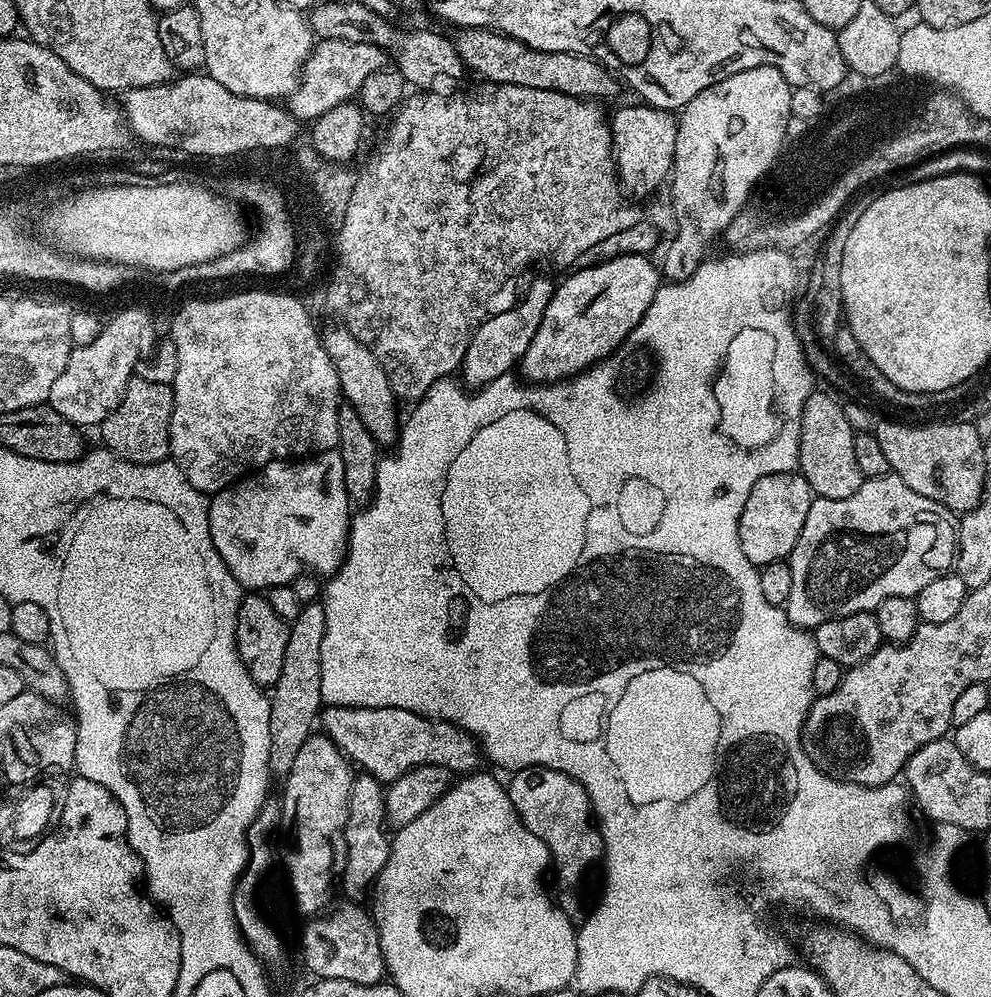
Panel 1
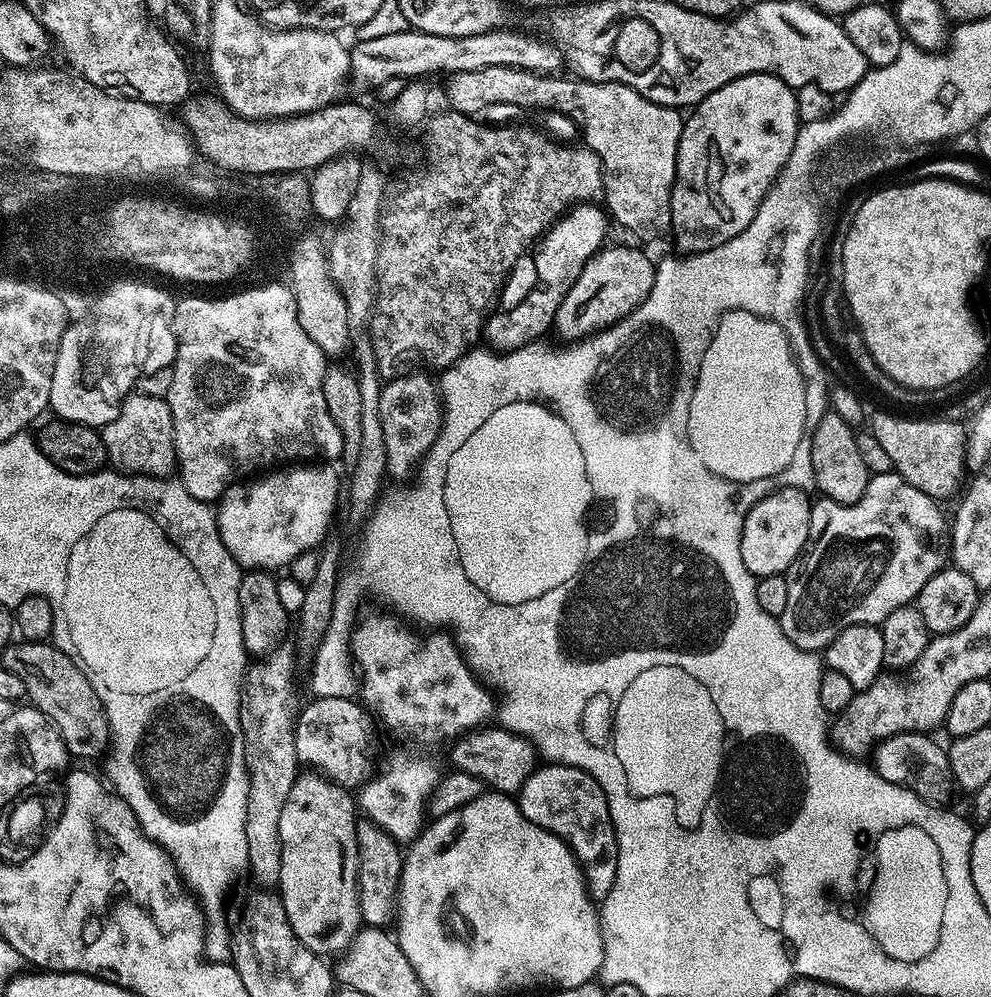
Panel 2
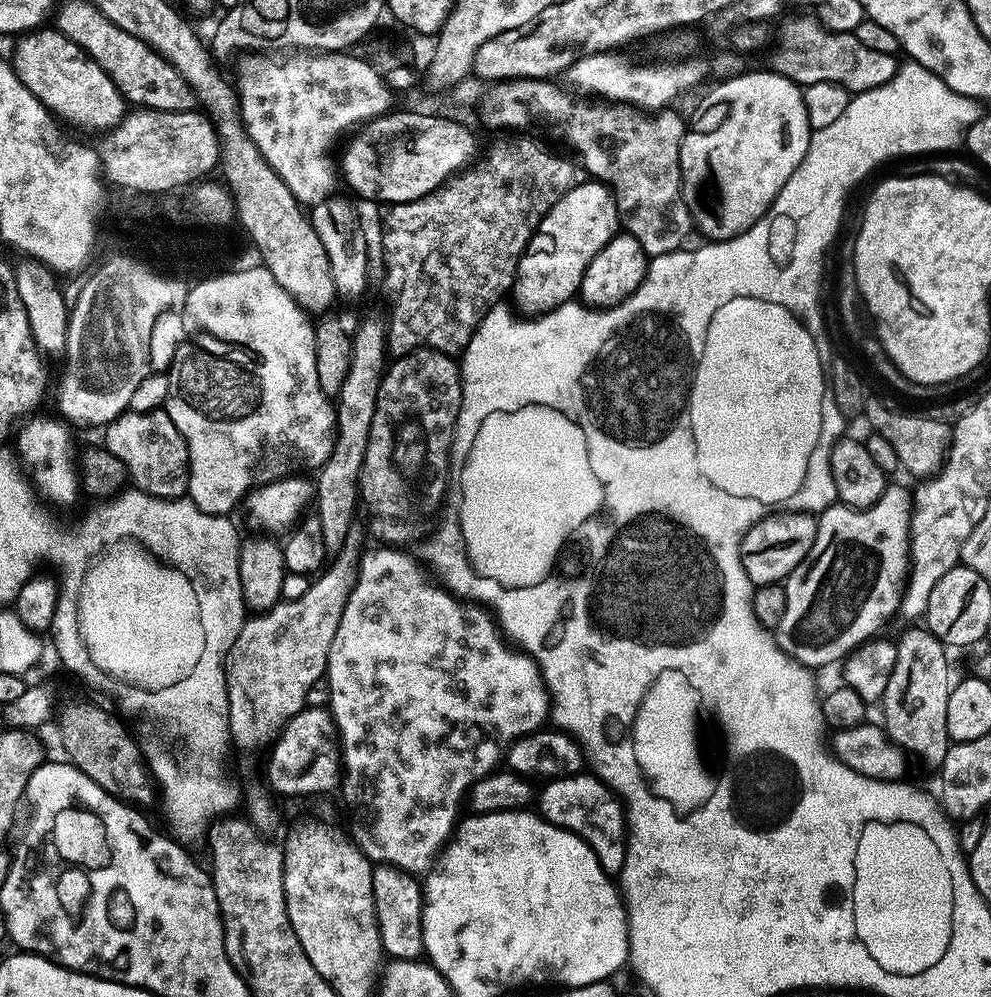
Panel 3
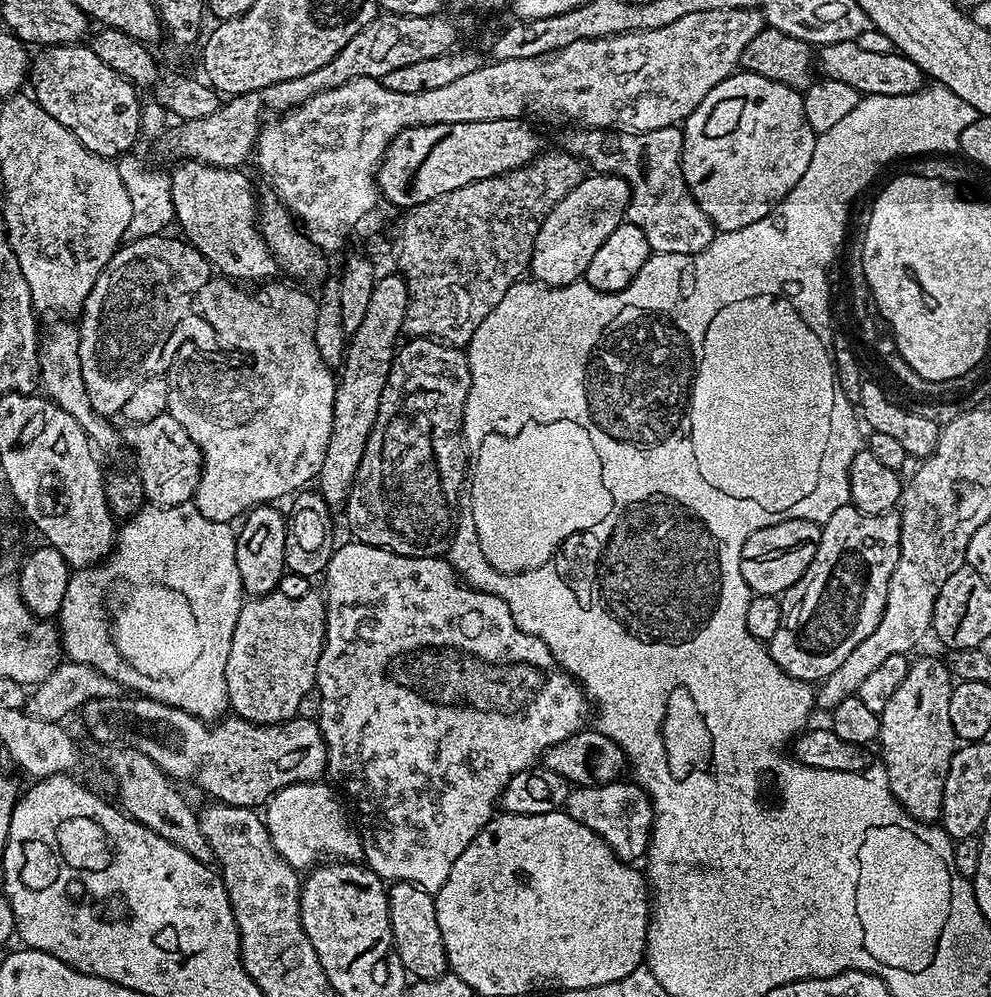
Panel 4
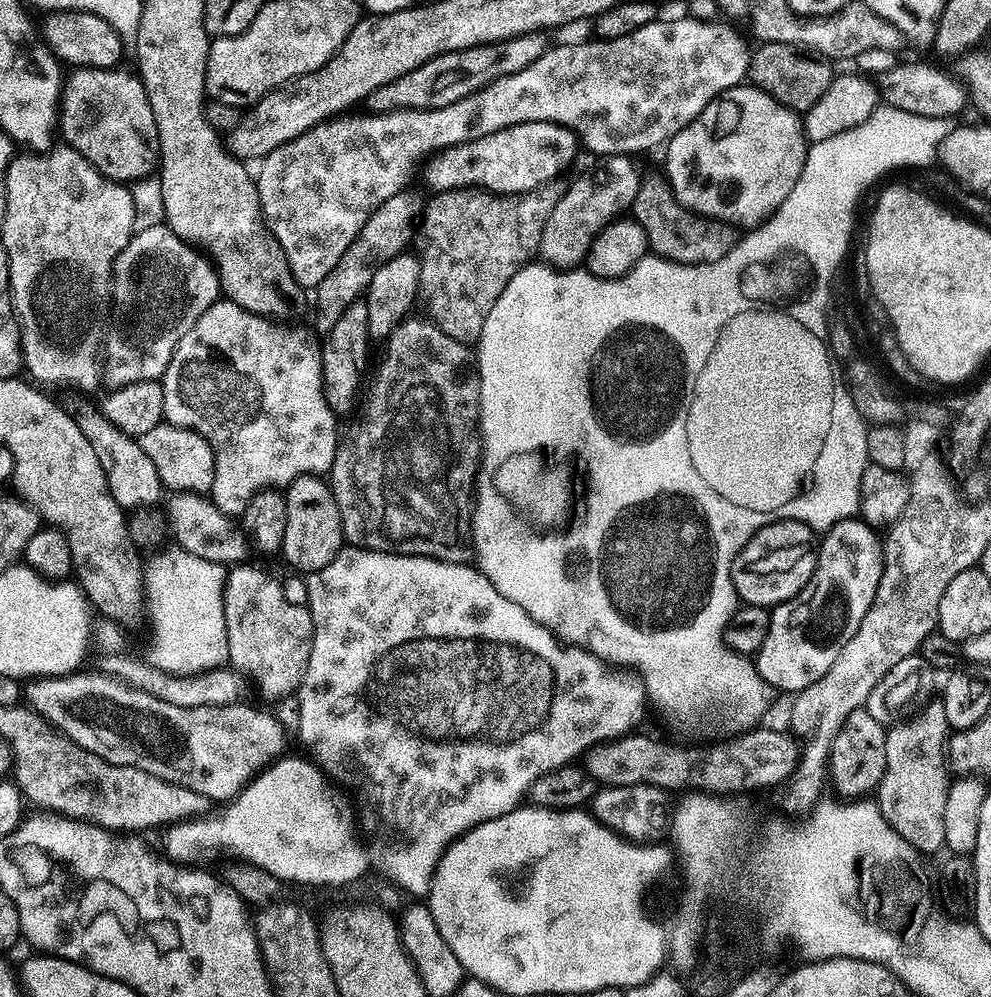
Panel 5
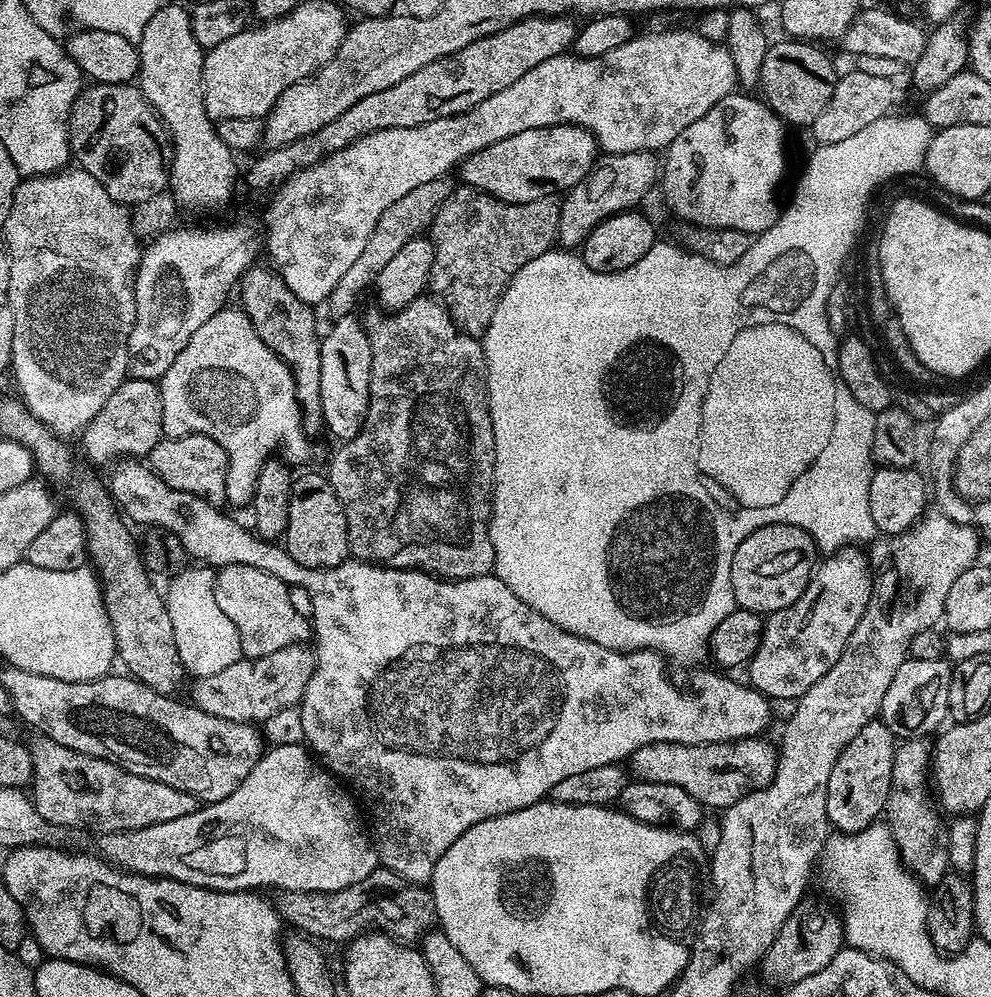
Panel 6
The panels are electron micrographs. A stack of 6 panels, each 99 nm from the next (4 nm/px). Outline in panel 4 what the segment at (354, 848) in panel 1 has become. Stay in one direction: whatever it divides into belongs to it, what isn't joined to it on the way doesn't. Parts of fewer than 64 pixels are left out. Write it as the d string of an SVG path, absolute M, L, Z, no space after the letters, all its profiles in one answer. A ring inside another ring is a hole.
M397 880L387 885L388 913L395 959L402 962L405 972L416 980L433 980L449 971L442 932L438 930L436 901L433 893L410 882Z

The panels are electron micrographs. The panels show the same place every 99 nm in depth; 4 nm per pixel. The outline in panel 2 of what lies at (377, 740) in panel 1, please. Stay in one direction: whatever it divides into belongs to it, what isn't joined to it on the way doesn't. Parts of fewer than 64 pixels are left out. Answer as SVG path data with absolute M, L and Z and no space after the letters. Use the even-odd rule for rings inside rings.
M316 696L312 698L312 701L308 705L301 707L299 709L298 715L296 717L296 758L297 761L305 769L311 770L313 772L319 772L321 776L324 776L328 780L332 780L338 786L347 788L349 790L359 789L360 785L367 784L369 780L372 779L374 775L374 767L372 768L372 759L376 756L376 732L372 729L372 724L374 725L374 720L371 715L355 699L349 698L347 696ZM481 726L459 737L456 746L452 752L451 765L455 771L474 774L474 778L478 778L481 785L505 794L519 793L526 778L530 778L530 774L538 767L535 744L524 736L514 734L508 728Z

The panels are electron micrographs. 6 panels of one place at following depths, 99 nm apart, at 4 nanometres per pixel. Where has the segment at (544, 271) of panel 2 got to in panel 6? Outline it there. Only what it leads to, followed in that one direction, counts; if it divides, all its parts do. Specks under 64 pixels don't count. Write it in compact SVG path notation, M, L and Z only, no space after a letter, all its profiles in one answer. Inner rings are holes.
M627 152L626 154L604 154L586 174L582 182L567 189L560 205L557 241L565 249L576 250L584 239L608 216L626 212L640 206L644 195L658 180L658 160L651 152Z

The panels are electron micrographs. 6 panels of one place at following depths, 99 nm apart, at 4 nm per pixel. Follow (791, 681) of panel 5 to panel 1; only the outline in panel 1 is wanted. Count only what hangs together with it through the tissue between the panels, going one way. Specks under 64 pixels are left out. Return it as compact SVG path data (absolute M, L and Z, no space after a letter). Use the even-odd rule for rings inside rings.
M894 474L879 476L873 480L861 479L858 490L854 490L854 494L850 494L850 498L838 498L837 500L813 499L810 514L806 514L806 522L802 526L802 534L798 534L798 542L794 546L792 555L786 561L794 574L794 583L790 589L790 598L786 605L788 621L801 630L815 630L818 626L822 626L824 620L833 620L835 616L858 614L859 612L875 613L878 605L886 602L886 598L898 598L899 596L914 598L922 590L922 586L934 582L934 578L953 571L957 551L958 520L950 509L930 498L922 498L922 494L914 494L914 490L910 490L910 486L906 486L906 482L902 482L902 478L898 478Z

